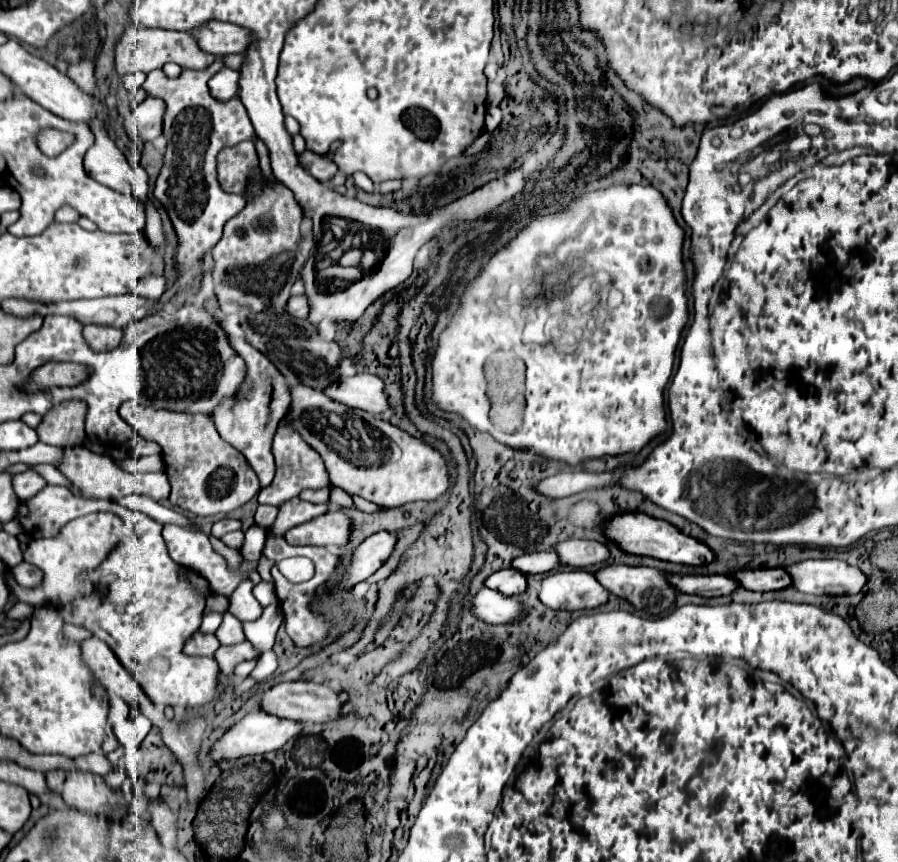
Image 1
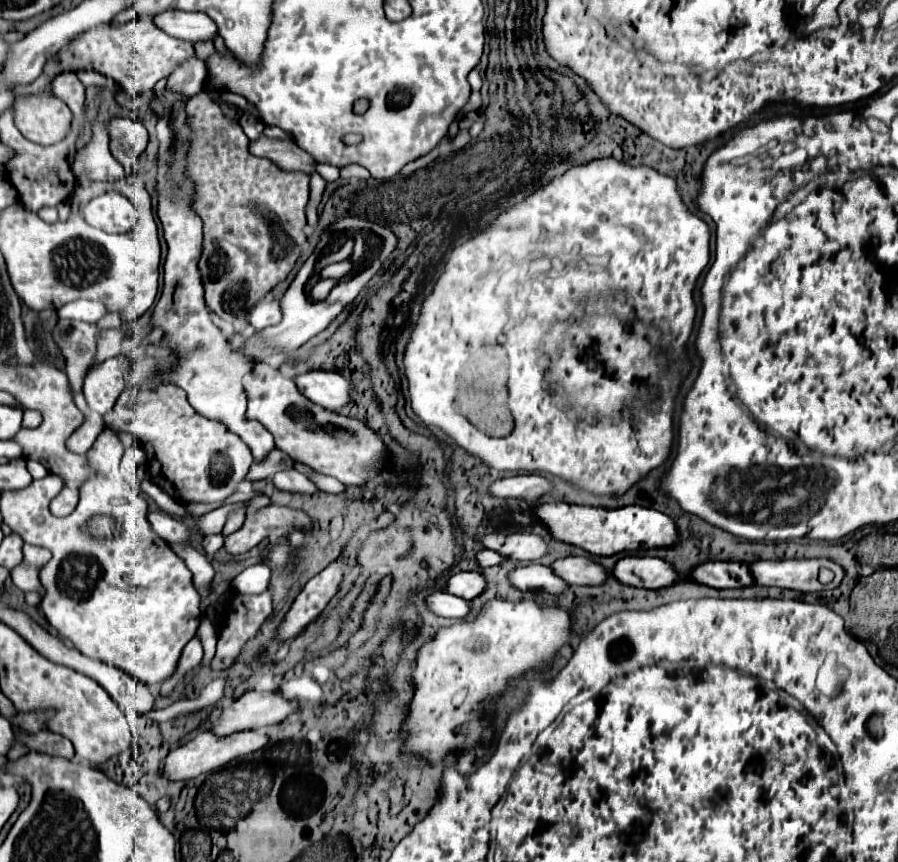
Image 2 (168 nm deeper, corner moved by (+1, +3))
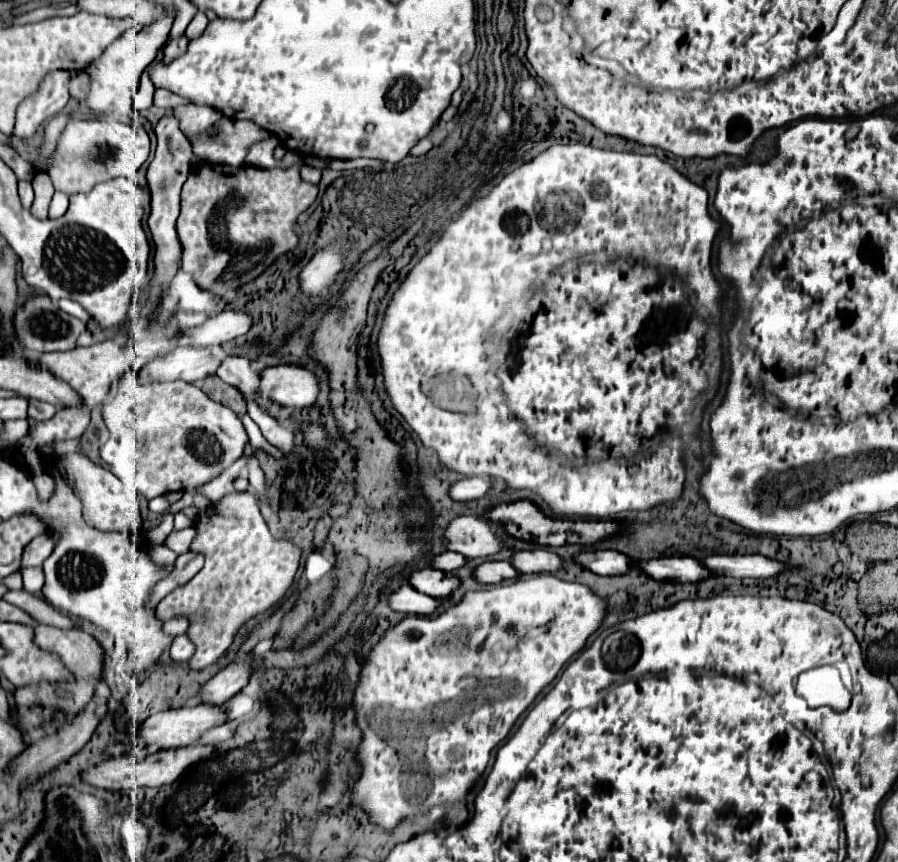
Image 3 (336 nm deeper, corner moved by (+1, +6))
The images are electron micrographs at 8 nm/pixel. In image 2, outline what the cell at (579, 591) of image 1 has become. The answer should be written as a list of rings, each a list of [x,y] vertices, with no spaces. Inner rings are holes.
[[[531,564],[517,568],[511,576],[511,582],[519,586],[523,592],[543,592],[543,594],[563,594],[569,590],[569,586],[551,570],[551,566],[543,564]]]

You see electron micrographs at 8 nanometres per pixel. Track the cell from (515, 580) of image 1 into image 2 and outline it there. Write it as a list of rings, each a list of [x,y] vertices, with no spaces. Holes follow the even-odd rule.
[[[457,572],[455,576],[449,578],[449,584],[445,590],[461,598],[473,600],[487,590],[487,580],[481,572]]]

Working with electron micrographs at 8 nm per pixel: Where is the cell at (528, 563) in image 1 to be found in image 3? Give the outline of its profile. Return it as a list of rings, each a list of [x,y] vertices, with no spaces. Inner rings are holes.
[[[443,551],[443,553],[439,553],[439,555],[435,555],[435,557],[433,557],[431,567],[441,569],[441,571],[455,571],[455,569],[463,567],[463,565],[465,565],[465,561],[467,561],[467,559],[465,559],[463,555],[459,555],[459,553]]]

